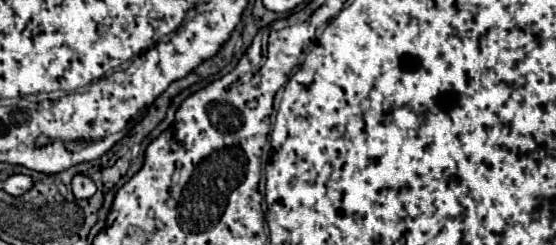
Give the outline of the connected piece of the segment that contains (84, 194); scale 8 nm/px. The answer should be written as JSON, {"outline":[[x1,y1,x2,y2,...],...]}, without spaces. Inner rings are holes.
{"outline":[[78,173,72,179,72,191,74,191,74,195,78,199,88,199,88,197,92,197,96,193,96,185,88,175,80,175]]}

